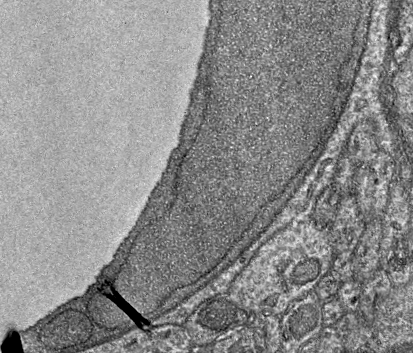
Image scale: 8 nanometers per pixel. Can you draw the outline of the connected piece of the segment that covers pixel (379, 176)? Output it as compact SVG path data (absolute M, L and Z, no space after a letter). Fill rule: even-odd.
M381 149L373 159L357 165L353 178L353 194L366 222L383 217L394 178L394 158Z

